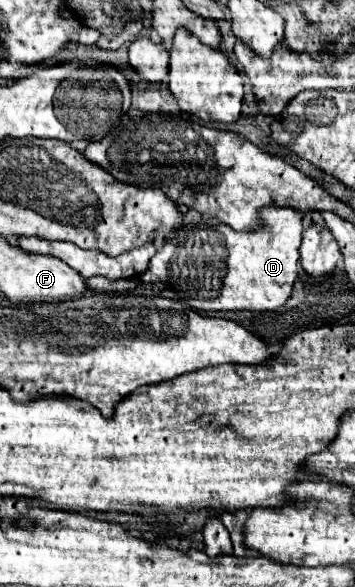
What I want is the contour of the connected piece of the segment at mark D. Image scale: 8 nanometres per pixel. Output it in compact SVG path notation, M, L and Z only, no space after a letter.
M264 207L262 209L264 225L260 231L234 231L226 227L226 223L218 223L216 219L208 223L188 223L178 227L174 235L166 237L162 249L150 259L148 269L140 275L144 283L168 283L168 287L176 293L176 299L186 307L196 311L270 311L278 309L286 303L292 291L292 283L298 275L298 259L300 259L300 243L302 243L302 215L292 207Z

